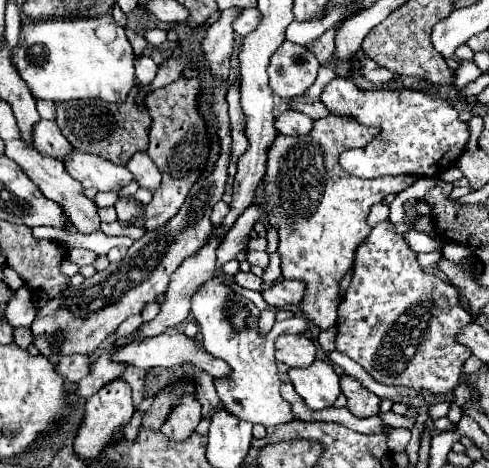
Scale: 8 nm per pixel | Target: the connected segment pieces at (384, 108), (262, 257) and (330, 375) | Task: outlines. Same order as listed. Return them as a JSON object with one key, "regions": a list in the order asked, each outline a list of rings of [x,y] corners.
{"regions":[[[[335,78],[325,88],[321,102],[331,114],[353,118],[363,126],[379,128],[379,134],[367,146],[347,150],[339,158],[345,172],[363,180],[383,176],[435,178],[457,164],[469,140],[469,124],[459,118],[455,104],[447,98],[429,96],[419,90],[361,90],[349,78]]],[[[249,250],[247,252],[247,262],[249,264],[257,264],[257,266],[261,266],[265,270],[269,266],[269,254],[267,252],[253,252],[253,250]]],[[[315,360],[309,370],[289,370],[295,392],[303,398],[309,410],[323,410],[333,406],[341,388],[339,374],[329,362]]]]}

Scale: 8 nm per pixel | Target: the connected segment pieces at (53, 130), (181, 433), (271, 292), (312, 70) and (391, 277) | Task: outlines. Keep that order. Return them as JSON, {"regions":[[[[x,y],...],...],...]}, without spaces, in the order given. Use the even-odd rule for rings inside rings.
{"regions":[[[[41,120],[35,126],[33,136],[35,136],[35,150],[49,158],[65,162],[65,156],[73,152],[71,142],[61,134],[59,126],[53,120]]],[[[185,398],[185,402],[179,402],[173,408],[173,414],[169,414],[169,420],[161,428],[161,432],[173,442],[185,442],[201,422],[201,414],[201,404],[193,398]]],[[[279,280],[277,284],[273,284],[271,288],[263,290],[263,300],[271,306],[271,308],[283,308],[283,306],[297,306],[297,302],[301,302],[301,294],[303,294],[301,282],[293,282],[293,280]]],[[[283,42],[269,64],[269,86],[281,98],[301,96],[317,78],[319,60],[301,44]]],[[[389,220],[377,224],[355,252],[353,280],[337,310],[337,350],[361,364],[379,384],[407,386],[421,394],[445,396],[459,384],[461,366],[471,356],[471,350],[455,338],[473,318],[461,304],[459,288],[423,270],[417,262],[417,254],[409,250],[403,236],[387,228],[387,222]]]]}

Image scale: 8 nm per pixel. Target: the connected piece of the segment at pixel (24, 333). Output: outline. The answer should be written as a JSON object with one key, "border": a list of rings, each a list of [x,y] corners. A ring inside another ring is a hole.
{"border":[[[15,328],[13,330],[13,336],[15,336],[15,344],[19,348],[25,348],[27,350],[33,344],[33,334],[31,334],[29,328]]]}

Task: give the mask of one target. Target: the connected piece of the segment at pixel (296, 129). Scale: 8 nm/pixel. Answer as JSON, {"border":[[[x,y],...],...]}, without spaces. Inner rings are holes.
{"border":[[[287,110],[275,120],[275,128],[283,136],[305,136],[313,130],[313,120],[307,114]]]}

